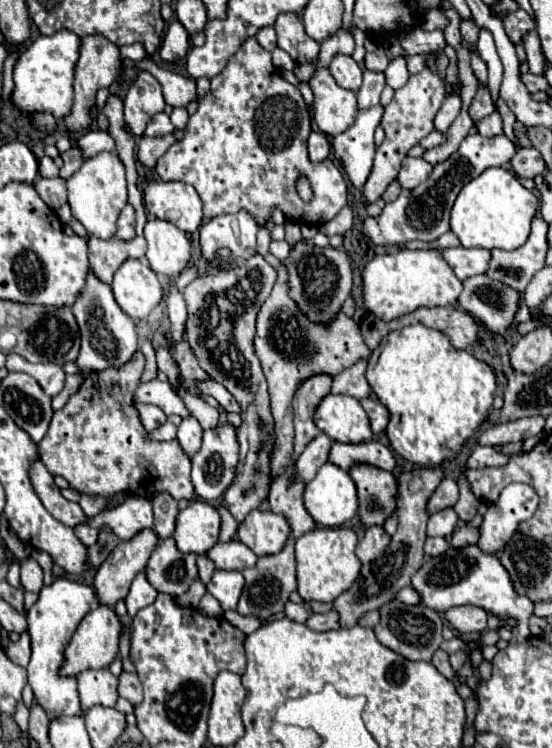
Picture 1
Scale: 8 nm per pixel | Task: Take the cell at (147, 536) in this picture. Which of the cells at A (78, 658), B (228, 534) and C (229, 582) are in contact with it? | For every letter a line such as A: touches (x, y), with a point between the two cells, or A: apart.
A: touches (106, 604)
B: apart
C: apart

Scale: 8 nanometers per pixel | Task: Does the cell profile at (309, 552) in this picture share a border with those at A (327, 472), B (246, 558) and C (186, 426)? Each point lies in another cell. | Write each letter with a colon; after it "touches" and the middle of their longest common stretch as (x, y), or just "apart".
A: touches (331, 527)
B: apart
C: apart

